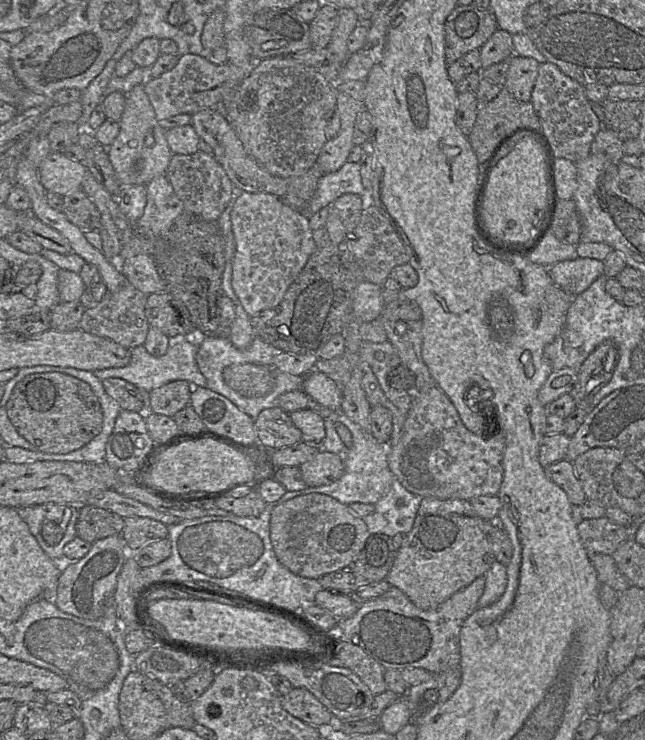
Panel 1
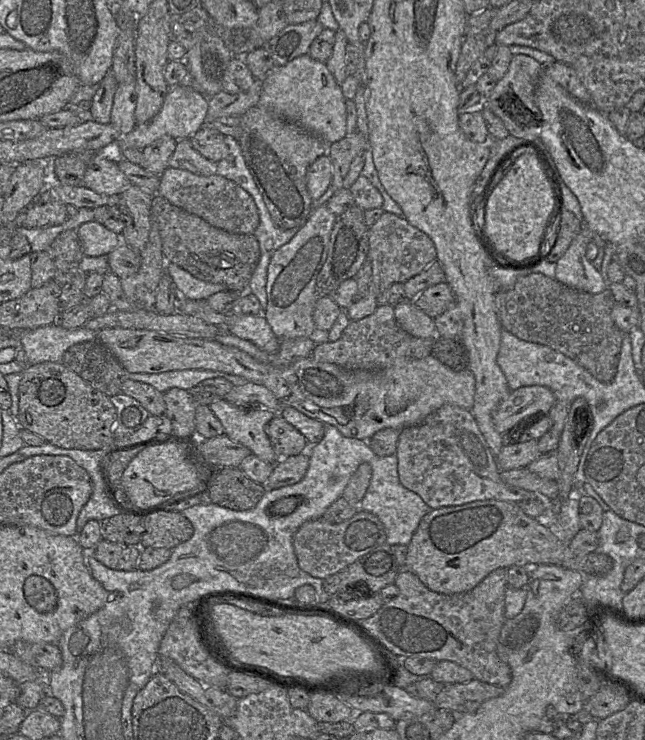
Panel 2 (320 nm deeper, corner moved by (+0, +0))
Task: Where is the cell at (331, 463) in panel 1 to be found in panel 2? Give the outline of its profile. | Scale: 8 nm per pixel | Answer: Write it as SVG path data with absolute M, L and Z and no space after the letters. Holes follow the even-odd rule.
M302 453L288 458L279 459L263 486L266 490L278 489L300 482L309 467L308 453Z

